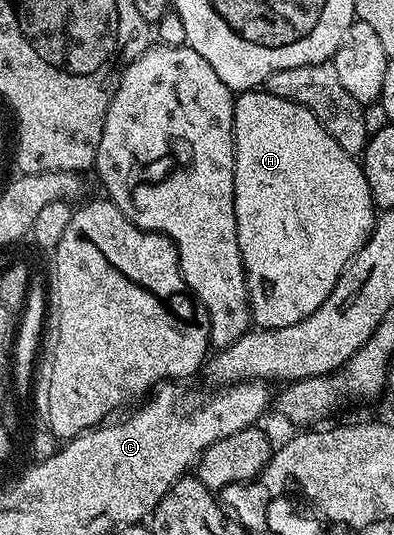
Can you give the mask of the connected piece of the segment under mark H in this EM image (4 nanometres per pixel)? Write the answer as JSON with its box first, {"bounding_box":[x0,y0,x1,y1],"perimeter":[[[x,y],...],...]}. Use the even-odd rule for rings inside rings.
{"bounding_box":[234,89,376,329],"perimeter":[[[265,89],[241,92],[234,100],[234,208],[236,209],[236,237],[242,254],[242,264],[246,274],[246,288],[250,298],[250,317],[259,328],[273,329],[292,325],[296,321],[304,321],[320,305],[324,305],[324,297],[332,293],[342,270],[349,265],[350,259],[366,244],[368,237],[374,232],[376,208],[372,201],[372,193],[368,189],[368,181],[362,172],[362,164],[355,156],[344,153],[334,138],[320,125],[318,118],[307,107],[296,105],[292,101],[284,101],[270,94]]]}

